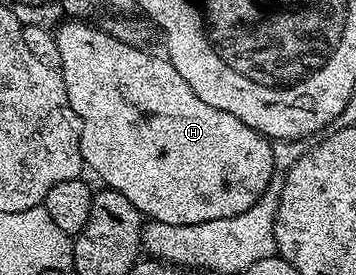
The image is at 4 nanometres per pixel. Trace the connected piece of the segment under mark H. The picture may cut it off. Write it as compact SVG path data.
M69 18L55 28L54 34L58 41L58 51L62 53L62 61L58 68L60 75L66 81L66 97L70 97L70 105L80 119L80 148L84 158L85 168L93 171L101 179L105 188L122 193L130 205L139 209L141 215L154 223L166 225L198 225L202 221L218 221L222 217L238 217L238 213L246 213L250 205L254 205L263 197L265 191L273 186L272 171L277 170L276 158L272 156L272 143L265 139L246 121L238 121L234 113L226 113L222 109L214 109L214 105L206 105L186 81L182 81L182 73L174 69L174 65L163 54L151 55L148 49L135 43L123 43L115 39L111 30L99 31L88 23L79 23L78 20Z

